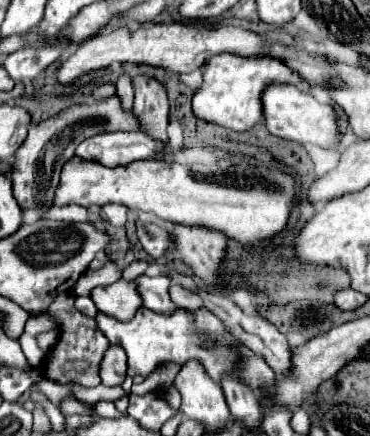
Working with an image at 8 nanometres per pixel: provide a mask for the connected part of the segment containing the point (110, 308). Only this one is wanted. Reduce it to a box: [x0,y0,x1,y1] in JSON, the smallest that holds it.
[91,279,143,321]

